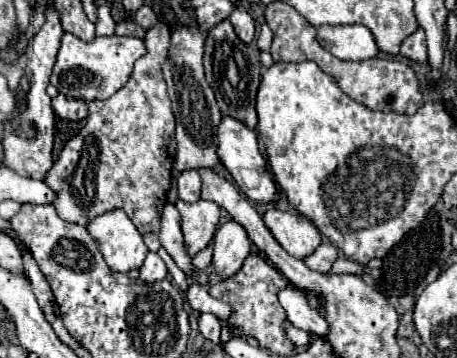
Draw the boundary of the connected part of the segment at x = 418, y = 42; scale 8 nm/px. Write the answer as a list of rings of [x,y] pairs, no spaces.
[[[423,29],[415,31],[413,35],[409,35],[403,45],[401,45],[401,55],[415,61],[415,63],[421,63],[421,65],[427,65],[427,43],[425,43],[425,33]]]

